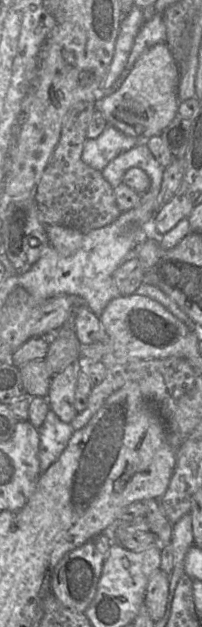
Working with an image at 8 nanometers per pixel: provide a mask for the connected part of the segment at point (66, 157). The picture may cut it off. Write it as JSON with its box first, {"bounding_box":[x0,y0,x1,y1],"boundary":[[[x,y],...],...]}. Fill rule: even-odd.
{"bounding_box":[35,100,121,234],"boundary":[[[84,100],[72,106],[65,115],[60,140],[43,172],[35,191],[35,201],[40,220],[45,225],[59,225],[84,234],[111,224],[121,214],[114,188],[101,171],[93,169],[82,160],[88,125],[95,111],[94,100]]]}

